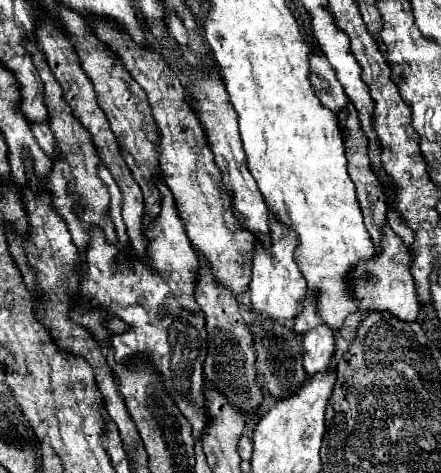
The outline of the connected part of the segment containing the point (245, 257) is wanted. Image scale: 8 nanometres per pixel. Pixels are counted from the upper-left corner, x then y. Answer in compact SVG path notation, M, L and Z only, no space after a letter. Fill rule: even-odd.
M93 18L93 28L97 38L113 48L113 52L123 60L129 74L147 92L149 104L153 108L153 118L161 132L163 180L175 196L179 218L185 224L185 232L193 248L205 254L219 284L229 288L233 296L243 294L251 282L255 236L245 230L245 226L239 226L239 218L233 210L233 200L229 198L229 194L225 194L225 190L221 190L221 170L217 170L217 164L213 162L213 152L205 142L203 126L195 110L187 102L187 94L179 76L165 64L165 60L153 46L137 46L137 42L125 38L125 34L121 34L121 30L113 26L113 22L105 22L105 18Z

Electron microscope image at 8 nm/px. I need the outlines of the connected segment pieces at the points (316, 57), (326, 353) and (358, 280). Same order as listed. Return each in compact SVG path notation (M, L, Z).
M311 54L311 82L323 106L329 106L333 112L339 112L347 104L347 94L339 84L333 66L329 66L327 58L321 54Z
M317 326L303 334L303 364L309 376L335 368L335 336L327 326Z
M385 226L385 230L381 232L381 254L375 254L373 258L369 258L369 262L361 262L361 266L353 266L353 278L349 278L349 282L353 282L353 294L361 298L361 306L345 320L345 328L341 326L341 336L347 342L353 342L353 338L357 336L357 326L361 324L361 318L365 318L367 310L381 310L393 314L395 318L401 318L403 322L413 322L419 314L415 282L409 272L409 248L401 242L401 238L397 238L397 234L389 226Z

